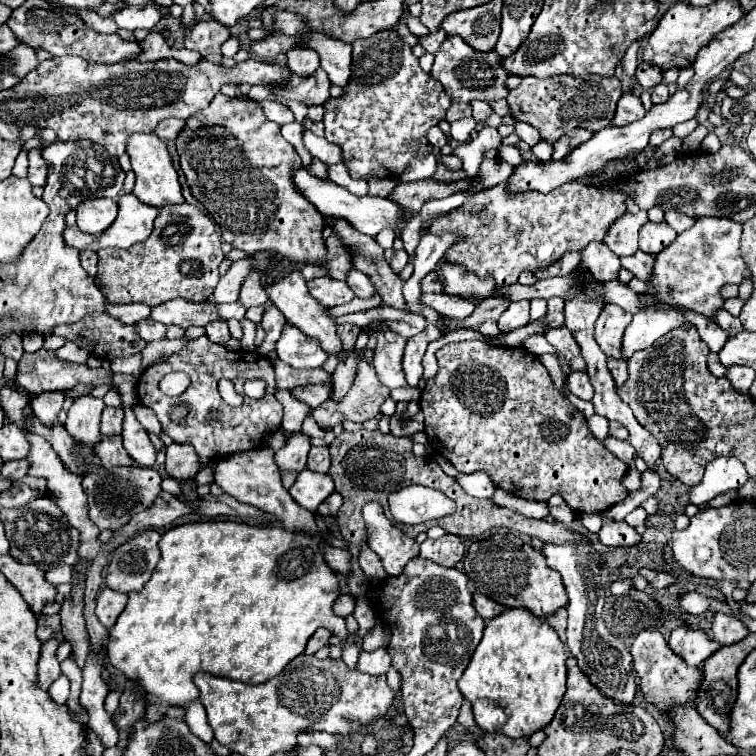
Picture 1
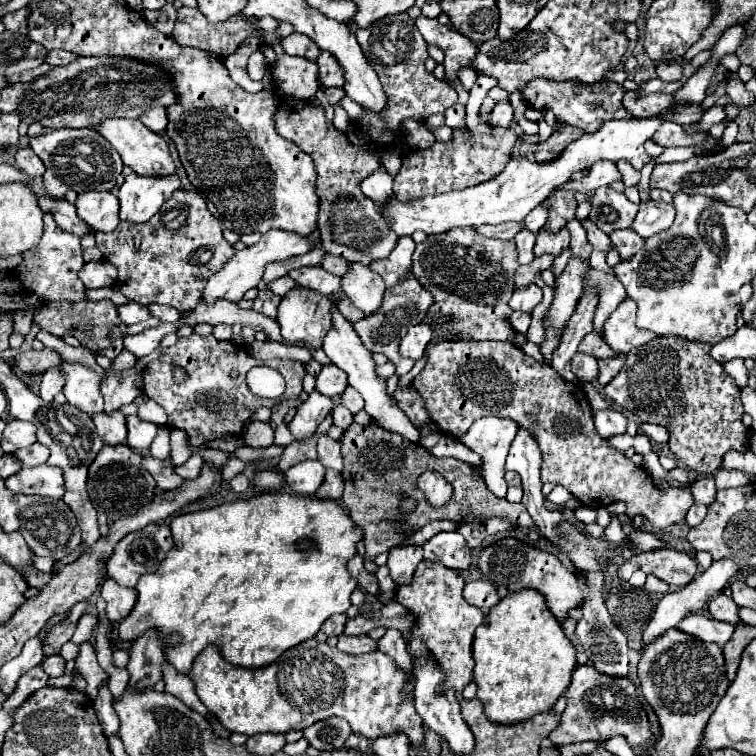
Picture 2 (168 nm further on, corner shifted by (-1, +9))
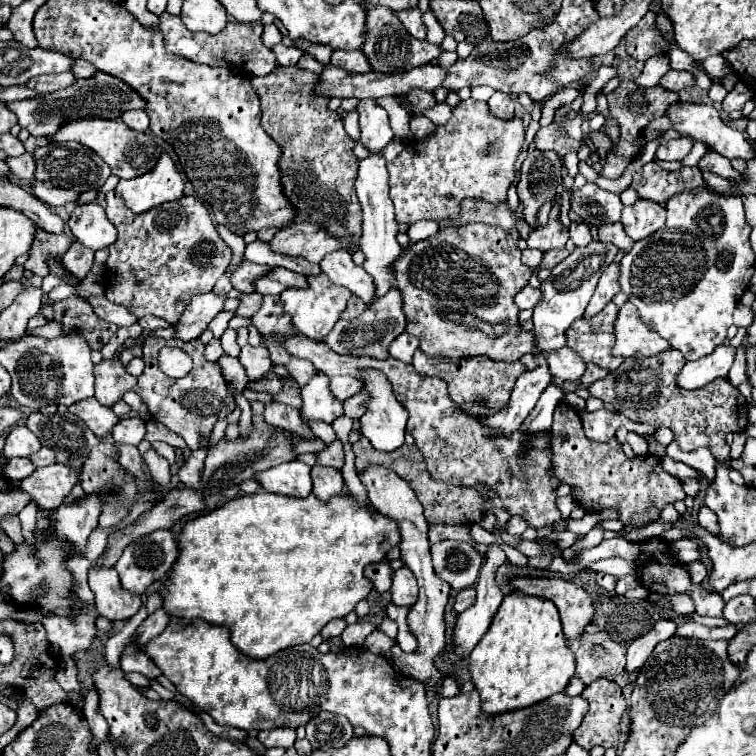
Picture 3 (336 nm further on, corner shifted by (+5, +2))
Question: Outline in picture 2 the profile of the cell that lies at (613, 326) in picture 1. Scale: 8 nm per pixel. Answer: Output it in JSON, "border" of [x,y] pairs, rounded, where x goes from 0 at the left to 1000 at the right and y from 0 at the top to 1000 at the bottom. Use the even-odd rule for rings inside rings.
{"border":[[[827,394],[800,426],[798,447],[813,466],[832,468],[837,460],[861,450],[858,439],[840,434],[840,410],[840,399]]]}

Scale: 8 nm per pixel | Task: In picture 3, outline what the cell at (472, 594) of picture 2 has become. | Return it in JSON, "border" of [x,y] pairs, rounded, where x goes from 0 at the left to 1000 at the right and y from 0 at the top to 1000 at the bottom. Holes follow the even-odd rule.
{"border":[[[618,776],[618,779],[607,782],[604,790],[602,790],[602,808],[610,811],[610,808],[620,806],[626,800],[626,792],[628,792],[628,779],[626,776]]]}

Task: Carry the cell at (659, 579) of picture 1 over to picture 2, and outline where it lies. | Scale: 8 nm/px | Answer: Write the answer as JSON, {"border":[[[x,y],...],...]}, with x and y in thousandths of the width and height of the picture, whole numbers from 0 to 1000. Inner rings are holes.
{"border":[[[888,725],[848,730],[848,733],[840,733],[837,738],[832,738],[819,751],[819,765],[832,767],[840,754],[851,754],[853,759],[864,759],[890,778],[901,778],[919,765],[922,743],[919,743],[919,738],[914,738],[914,733],[896,730]]]}

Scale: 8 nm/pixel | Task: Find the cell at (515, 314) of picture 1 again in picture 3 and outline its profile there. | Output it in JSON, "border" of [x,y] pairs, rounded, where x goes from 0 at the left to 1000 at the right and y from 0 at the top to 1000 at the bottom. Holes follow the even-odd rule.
{"border":[[[692,380],[692,385],[684,388],[681,393],[681,401],[687,409],[705,409],[716,396],[716,385],[713,382],[705,382],[705,380]]]}

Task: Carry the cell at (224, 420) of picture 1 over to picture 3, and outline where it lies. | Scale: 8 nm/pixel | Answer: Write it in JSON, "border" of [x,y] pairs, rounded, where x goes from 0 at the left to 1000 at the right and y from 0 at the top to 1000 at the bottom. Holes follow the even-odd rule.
{"border":[[[205,446],[192,448],[192,459],[189,459],[192,491],[181,501],[179,517],[187,522],[187,528],[197,538],[197,546],[210,560],[216,560],[224,570],[239,575],[250,594],[261,594],[263,591],[263,575],[276,575],[284,557],[303,549],[311,541],[311,528],[306,525],[306,520],[300,515],[300,507],[292,496],[290,483],[276,480],[269,472],[271,459],[263,448],[250,451],[250,472],[255,475],[255,488],[242,501],[226,501],[210,491],[208,470],[210,470],[210,462],[218,456],[224,456],[218,448],[205,448]]]}

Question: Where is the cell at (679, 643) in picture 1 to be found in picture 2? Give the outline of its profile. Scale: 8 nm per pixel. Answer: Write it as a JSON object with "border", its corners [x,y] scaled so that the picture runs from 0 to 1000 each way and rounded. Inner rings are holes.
{"border":[[[914,812],[914,815],[906,815],[896,831],[911,841],[919,841],[925,844],[927,849],[943,849],[948,854],[956,854],[967,839],[970,839],[970,828],[967,825],[956,825],[951,820],[943,820],[943,817],[935,817],[935,815],[927,815],[927,812]]]}

